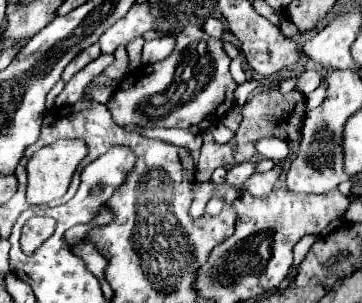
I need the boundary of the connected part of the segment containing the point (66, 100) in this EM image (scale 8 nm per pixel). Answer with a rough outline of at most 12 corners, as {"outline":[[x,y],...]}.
{"outline":[[101,54],[57,96],[57,106],[77,104],[87,86],[115,58]]}

